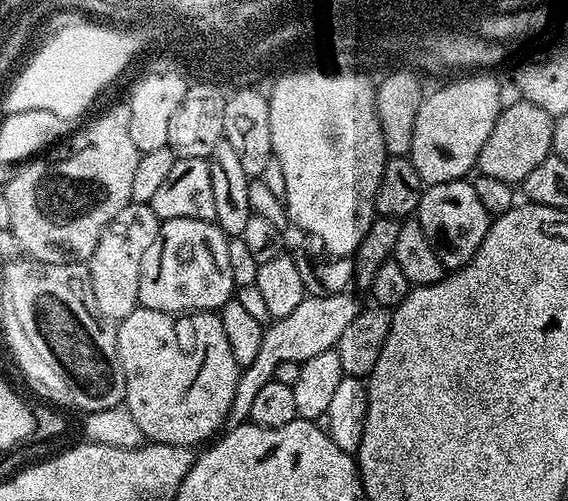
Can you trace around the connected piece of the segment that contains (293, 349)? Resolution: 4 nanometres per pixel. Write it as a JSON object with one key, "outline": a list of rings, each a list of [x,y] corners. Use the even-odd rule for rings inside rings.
{"outline":[[[351,291],[305,295],[304,300],[298,302],[298,307],[289,316],[281,320],[273,319],[265,327],[262,347],[254,357],[254,362],[246,365],[238,378],[234,402],[228,411],[229,425],[243,424],[248,420],[250,406],[254,403],[255,396],[262,391],[262,386],[266,386],[268,380],[273,379],[280,362],[291,360],[302,362],[306,358],[314,358],[314,354],[322,354],[322,350],[336,347],[338,338],[342,338],[346,326],[350,326],[350,322],[354,322],[354,318],[362,311],[362,304],[359,304],[352,295]]]}

